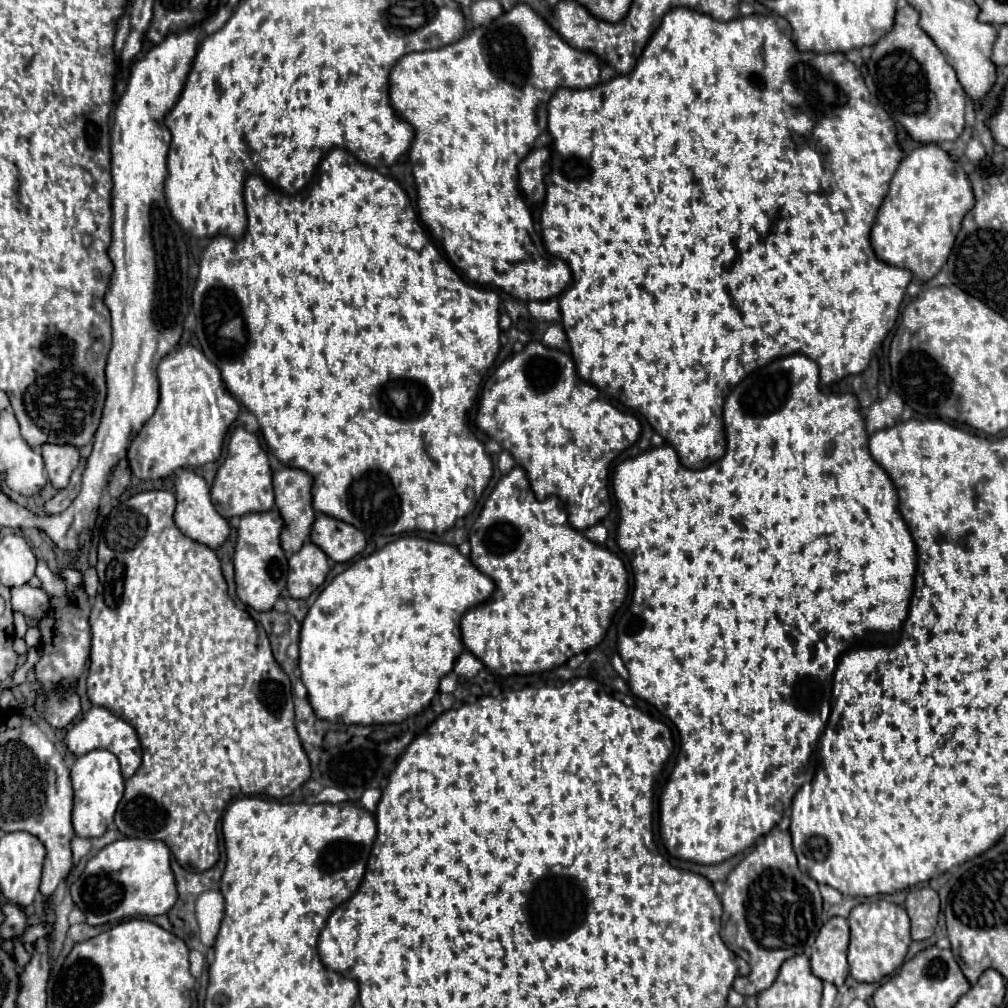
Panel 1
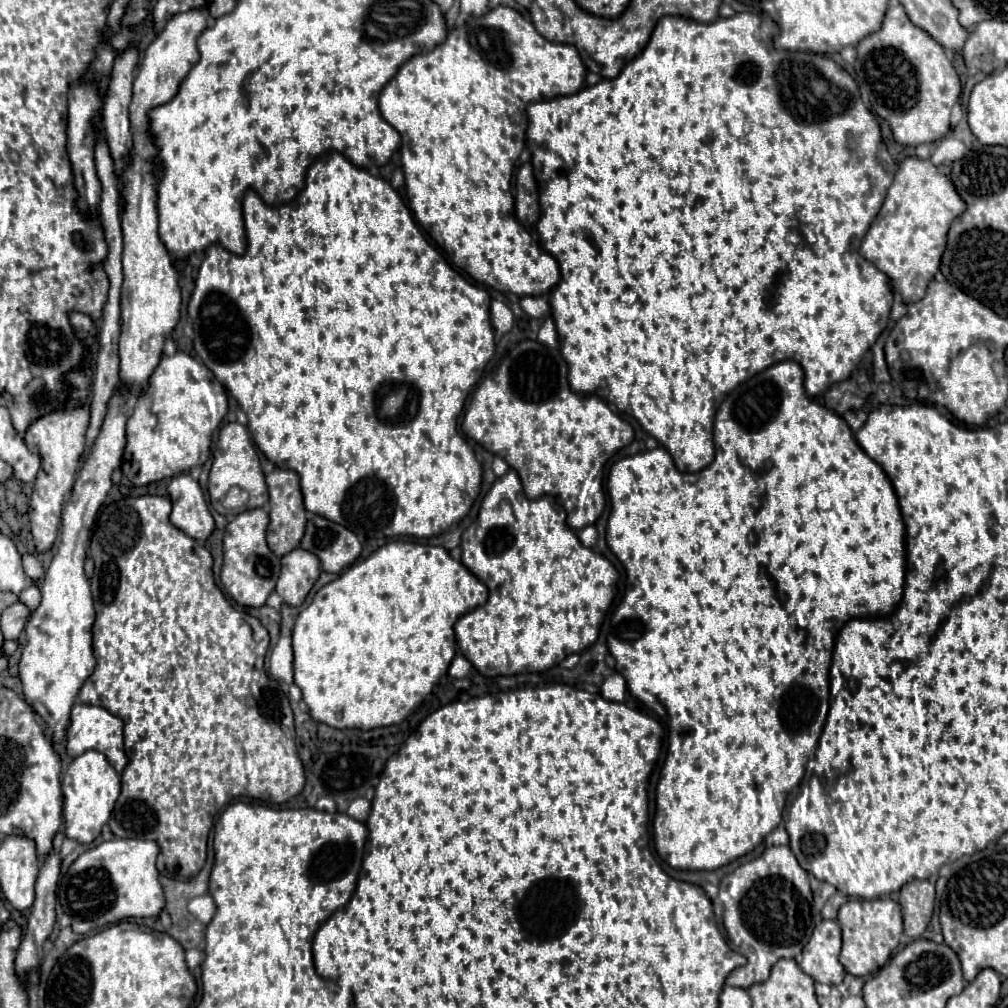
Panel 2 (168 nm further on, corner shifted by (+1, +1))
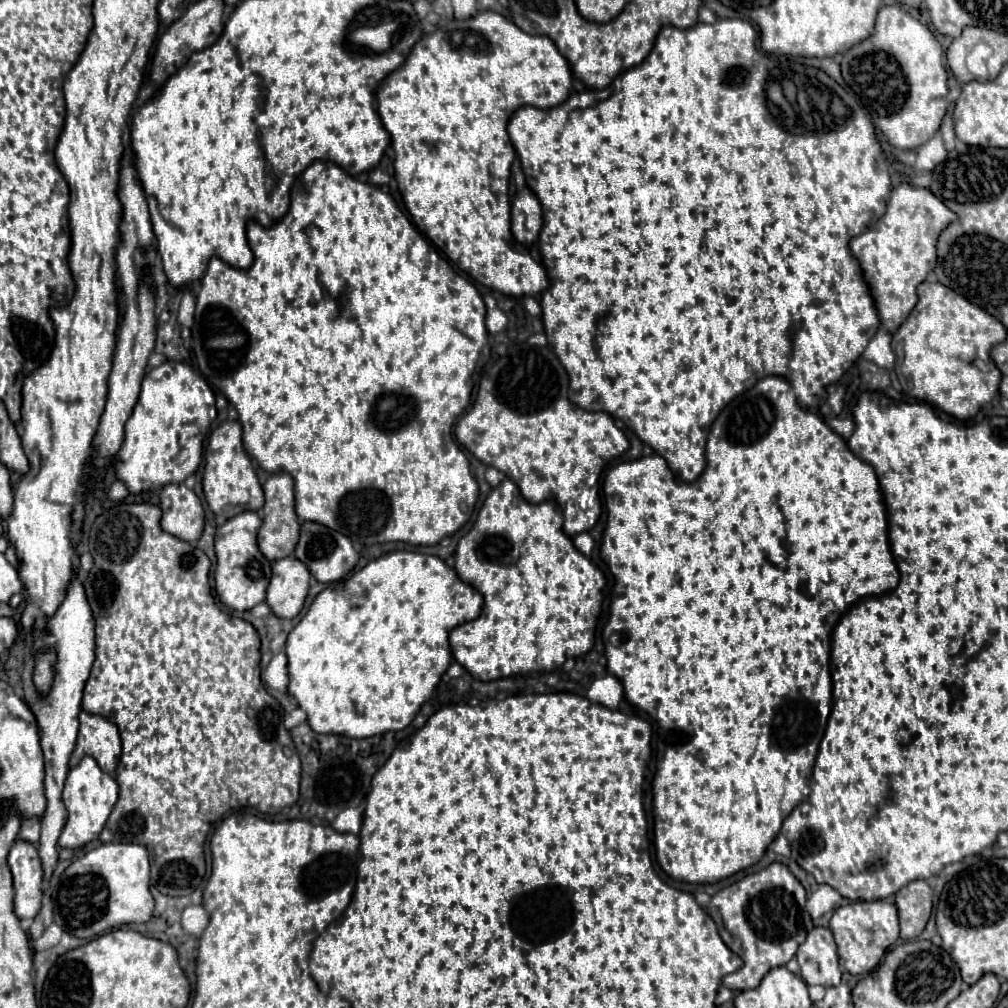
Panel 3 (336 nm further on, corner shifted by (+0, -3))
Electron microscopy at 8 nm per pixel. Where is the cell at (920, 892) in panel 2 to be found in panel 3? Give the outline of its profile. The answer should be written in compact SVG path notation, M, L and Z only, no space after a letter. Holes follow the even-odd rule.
M910 881L896 893L900 915L900 937L910 941L918 937L932 913L932 887L926 881Z

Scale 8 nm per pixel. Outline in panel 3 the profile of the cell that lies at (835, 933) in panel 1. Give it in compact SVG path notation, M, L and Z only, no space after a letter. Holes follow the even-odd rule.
M814 927L806 941L798 947L796 959L800 963L800 975L808 985L836 987L840 985L842 969L838 963L836 941L830 929Z

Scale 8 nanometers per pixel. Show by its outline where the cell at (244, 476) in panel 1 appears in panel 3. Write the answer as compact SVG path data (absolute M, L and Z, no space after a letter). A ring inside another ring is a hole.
M224 421L210 435L202 485L204 485L204 495L208 501L208 507L216 515L222 515L222 511L228 505L244 505L250 511L260 511L264 507L264 491L256 477L256 471L252 467L250 455L244 449L242 425L238 421Z

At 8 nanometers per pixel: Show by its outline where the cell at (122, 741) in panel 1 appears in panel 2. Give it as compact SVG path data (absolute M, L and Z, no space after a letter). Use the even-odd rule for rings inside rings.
M77 703L71 711L71 725L67 729L67 755L75 759L87 749L97 749L99 753L105 753L105 757L109 757L109 763L113 765L113 769L117 769L117 773L121 773L127 765L127 755L123 747L123 721L111 715L107 709Z

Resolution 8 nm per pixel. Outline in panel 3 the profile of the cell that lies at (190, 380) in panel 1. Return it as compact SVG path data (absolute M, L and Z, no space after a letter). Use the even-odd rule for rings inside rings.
M166 361L150 369L142 381L138 403L126 421L124 445L114 471L130 493L142 493L168 483L182 483L202 461L202 443L216 419L212 387L190 365Z

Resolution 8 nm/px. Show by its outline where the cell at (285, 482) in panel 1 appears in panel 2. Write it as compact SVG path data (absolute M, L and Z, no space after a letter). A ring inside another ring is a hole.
M275 469L271 475L267 475L267 487L269 487L269 527L267 527L267 545L277 553L277 557L283 557L285 553L299 547L299 541L305 533L307 523L307 511L303 507L303 495L299 487L299 477L291 469Z

